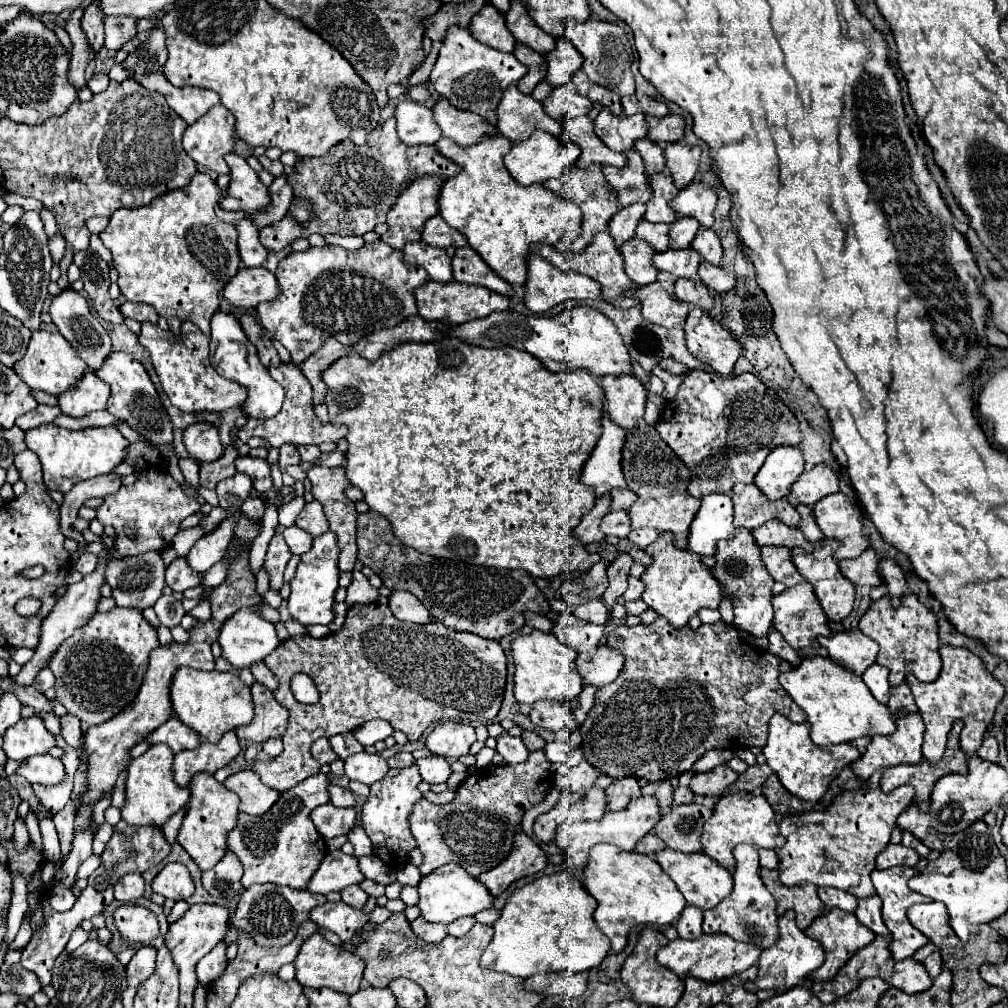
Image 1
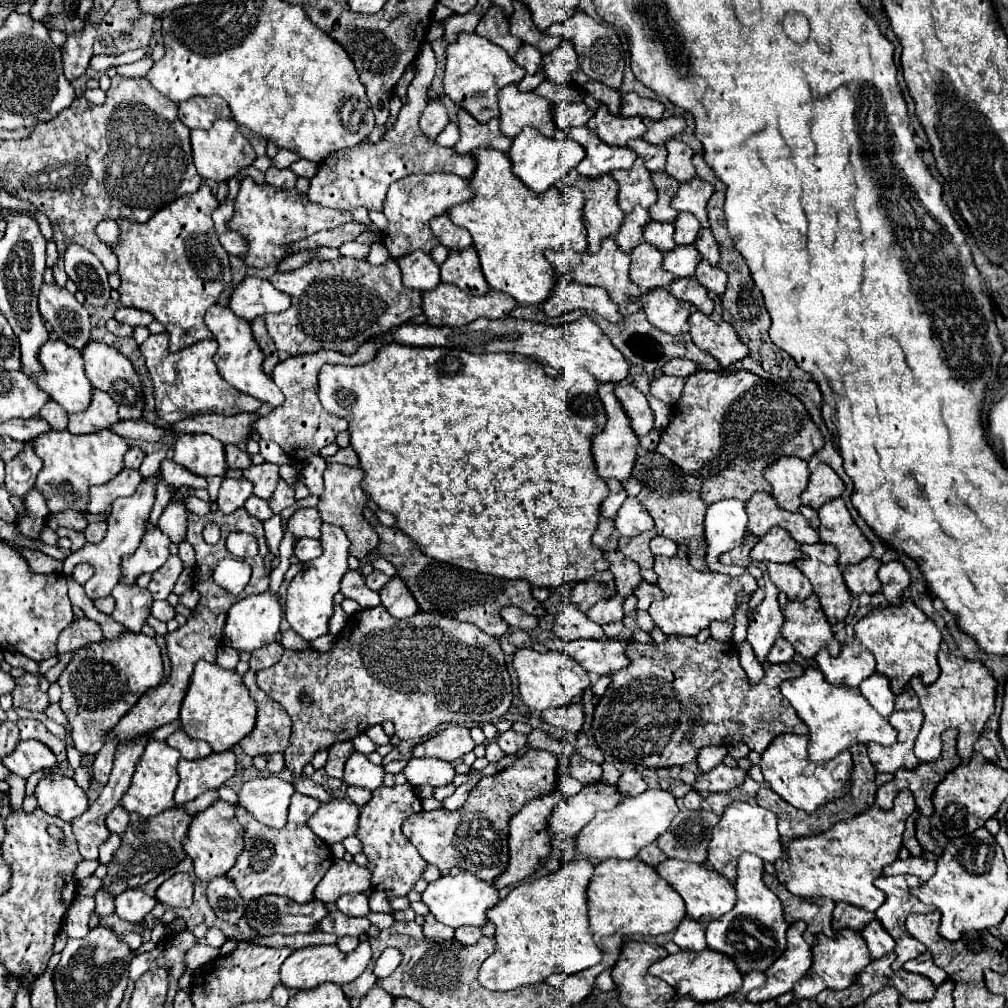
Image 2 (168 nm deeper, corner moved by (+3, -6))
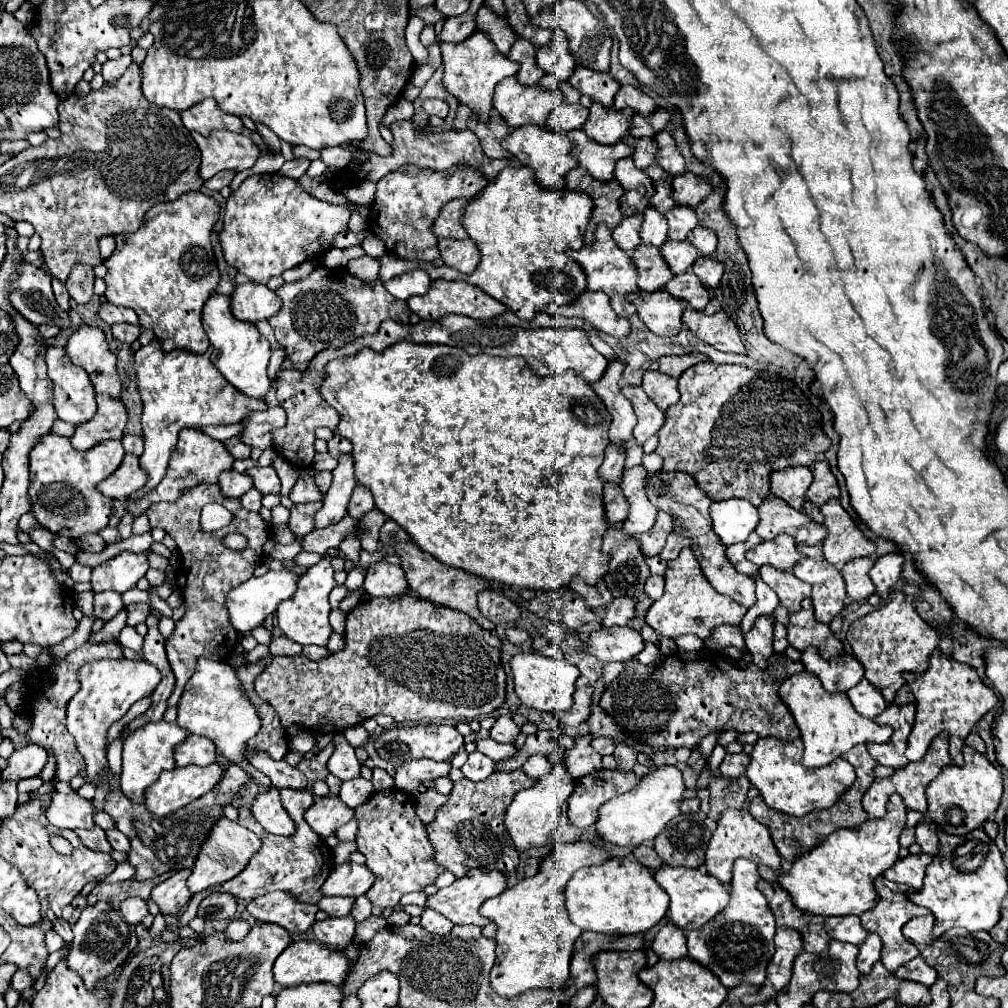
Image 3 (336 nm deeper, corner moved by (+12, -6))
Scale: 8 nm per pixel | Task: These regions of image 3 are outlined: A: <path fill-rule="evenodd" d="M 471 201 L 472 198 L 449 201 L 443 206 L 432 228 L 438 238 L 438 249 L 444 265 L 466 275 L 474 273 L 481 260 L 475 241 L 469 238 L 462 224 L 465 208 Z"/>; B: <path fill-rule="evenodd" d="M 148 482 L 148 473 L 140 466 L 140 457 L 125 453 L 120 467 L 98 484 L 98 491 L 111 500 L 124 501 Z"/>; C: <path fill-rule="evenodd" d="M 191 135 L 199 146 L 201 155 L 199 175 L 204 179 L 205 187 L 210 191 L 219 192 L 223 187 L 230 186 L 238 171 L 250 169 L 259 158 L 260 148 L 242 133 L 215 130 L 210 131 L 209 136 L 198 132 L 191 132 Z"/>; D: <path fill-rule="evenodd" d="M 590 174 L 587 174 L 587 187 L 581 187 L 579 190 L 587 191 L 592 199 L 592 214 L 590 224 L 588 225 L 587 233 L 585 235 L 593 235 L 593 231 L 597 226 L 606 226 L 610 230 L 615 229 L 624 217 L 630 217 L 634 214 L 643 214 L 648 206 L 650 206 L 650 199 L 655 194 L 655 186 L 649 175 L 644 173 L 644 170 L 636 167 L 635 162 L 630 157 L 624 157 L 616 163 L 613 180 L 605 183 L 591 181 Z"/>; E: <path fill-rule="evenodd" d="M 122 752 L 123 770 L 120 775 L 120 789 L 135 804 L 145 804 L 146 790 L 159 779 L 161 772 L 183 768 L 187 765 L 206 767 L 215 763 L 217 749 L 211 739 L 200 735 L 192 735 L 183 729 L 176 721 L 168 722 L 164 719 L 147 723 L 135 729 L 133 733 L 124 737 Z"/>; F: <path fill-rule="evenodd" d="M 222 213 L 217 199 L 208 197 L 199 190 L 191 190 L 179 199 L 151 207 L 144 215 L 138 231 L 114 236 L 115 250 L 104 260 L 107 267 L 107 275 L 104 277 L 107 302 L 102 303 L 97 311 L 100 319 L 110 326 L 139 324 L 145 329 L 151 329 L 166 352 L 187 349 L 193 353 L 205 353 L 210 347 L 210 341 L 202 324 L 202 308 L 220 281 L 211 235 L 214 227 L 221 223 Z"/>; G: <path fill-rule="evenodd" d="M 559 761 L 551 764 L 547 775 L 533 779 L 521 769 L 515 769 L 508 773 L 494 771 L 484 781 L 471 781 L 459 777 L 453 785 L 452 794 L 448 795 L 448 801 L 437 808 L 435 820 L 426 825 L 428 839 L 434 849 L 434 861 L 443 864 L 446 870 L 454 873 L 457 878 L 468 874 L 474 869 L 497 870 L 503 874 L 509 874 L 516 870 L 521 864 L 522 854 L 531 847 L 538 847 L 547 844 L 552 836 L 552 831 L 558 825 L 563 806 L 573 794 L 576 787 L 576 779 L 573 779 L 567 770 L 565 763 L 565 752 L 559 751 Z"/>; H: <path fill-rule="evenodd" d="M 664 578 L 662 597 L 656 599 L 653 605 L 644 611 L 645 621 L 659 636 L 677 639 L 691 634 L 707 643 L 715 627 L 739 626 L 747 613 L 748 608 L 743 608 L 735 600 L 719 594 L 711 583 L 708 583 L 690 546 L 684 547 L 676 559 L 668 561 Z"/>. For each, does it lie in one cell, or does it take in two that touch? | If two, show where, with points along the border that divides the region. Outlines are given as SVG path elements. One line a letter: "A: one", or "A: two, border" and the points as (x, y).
A: two, border (438, 238), (453, 238), (468, 238)
B: one
C: two, border (237, 171), (235, 169), (219, 170), (213, 176), (204, 180)
D: two, border (614, 177), (623, 189), (619, 203), (620, 211), (624, 216)
E: two, border (190, 734), (173, 751), (176, 766)
F: two, border (107, 302), (127, 306), (135, 313), (139, 323)
G: two, border (536, 779), (533, 785), (520, 790), (512, 798), (505, 812), (505, 830), (522, 853)
H: one

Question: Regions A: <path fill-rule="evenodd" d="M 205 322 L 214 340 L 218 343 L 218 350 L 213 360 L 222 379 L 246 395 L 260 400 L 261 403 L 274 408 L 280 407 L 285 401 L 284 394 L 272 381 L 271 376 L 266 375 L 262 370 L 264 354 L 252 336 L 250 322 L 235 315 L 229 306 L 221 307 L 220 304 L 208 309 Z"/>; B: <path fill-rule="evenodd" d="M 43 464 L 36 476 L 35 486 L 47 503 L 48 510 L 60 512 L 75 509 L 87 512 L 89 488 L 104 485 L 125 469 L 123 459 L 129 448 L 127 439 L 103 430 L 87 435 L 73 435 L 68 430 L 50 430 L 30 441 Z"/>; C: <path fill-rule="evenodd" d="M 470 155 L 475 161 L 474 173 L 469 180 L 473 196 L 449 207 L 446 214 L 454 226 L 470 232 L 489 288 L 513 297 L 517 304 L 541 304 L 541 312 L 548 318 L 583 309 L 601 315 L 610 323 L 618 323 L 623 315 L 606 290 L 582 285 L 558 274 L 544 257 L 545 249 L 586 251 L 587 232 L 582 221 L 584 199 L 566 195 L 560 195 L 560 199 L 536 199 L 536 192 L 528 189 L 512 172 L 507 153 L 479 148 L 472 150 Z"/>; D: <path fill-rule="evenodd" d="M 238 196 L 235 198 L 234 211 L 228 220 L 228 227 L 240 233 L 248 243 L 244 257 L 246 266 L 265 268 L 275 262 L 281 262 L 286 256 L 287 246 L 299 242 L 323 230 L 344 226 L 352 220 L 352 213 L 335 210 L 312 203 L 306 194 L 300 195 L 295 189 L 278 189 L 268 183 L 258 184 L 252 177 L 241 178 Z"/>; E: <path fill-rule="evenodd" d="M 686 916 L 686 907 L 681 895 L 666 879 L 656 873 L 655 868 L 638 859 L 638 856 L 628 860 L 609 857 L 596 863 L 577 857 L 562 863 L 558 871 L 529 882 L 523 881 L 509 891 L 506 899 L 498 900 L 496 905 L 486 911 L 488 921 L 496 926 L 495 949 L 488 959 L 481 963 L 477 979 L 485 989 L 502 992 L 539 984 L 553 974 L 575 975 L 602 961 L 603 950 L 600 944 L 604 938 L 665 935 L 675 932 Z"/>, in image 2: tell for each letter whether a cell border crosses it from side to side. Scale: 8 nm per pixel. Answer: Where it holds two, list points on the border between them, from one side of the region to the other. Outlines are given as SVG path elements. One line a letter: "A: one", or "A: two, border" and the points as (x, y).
A: one
B: one
C: two, border (558, 274), (549, 295), (540, 303)
D: one
E: two, border (594, 863), (592, 874), (586, 887), (586, 921), (592, 937), (599, 945)

